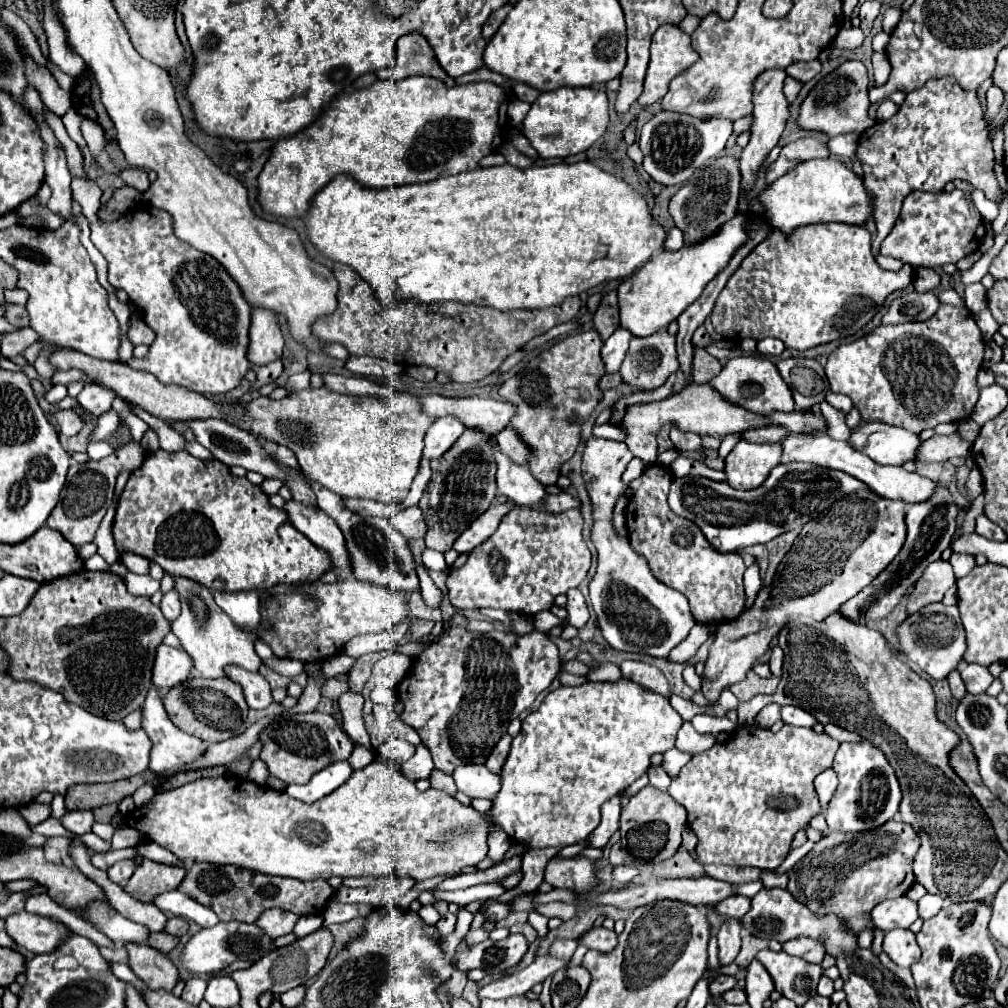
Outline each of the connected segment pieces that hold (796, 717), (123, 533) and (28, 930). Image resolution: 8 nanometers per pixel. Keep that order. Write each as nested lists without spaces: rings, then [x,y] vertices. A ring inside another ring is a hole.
[[[782,706],[780,714],[782,714],[784,724],[804,726],[804,728],[812,728],[816,724],[816,718],[810,712],[806,712],[802,708],[796,708],[796,706]]]
[[[186,450],[146,452],[142,466],[130,474],[124,486],[116,506],[112,536],[118,554],[132,552],[144,556],[160,564],[166,574],[190,578],[212,592],[266,590],[274,584],[316,582],[332,568],[328,554],[298,532],[288,514],[268,502],[260,486],[254,486],[248,478],[234,476],[230,468],[218,460],[200,460]]]
[[[26,910],[4,918],[8,936],[22,948],[34,954],[54,952],[56,946],[66,938],[68,928],[52,918],[30,914]]]

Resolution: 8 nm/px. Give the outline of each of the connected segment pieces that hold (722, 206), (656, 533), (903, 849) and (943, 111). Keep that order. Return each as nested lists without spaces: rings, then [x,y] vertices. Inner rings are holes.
[[[726,154],[710,164],[706,164],[702,170],[698,170],[670,200],[670,214],[674,218],[676,228],[684,234],[684,244],[690,242],[702,242],[702,238],[710,238],[722,222],[728,222],[728,218],[734,218],[738,212],[738,198],[740,198],[740,170],[736,164],[736,158]]]
[[[652,464],[646,466],[642,476],[632,480],[632,496],[626,506],[626,528],[632,548],[642,554],[652,574],[666,586],[682,592],[688,598],[690,614],[698,624],[722,624],[734,620],[744,612],[744,560],[740,554],[718,554],[704,538],[700,528],[674,514],[666,502],[666,468]]]
[[[896,820],[882,824],[878,830],[860,834],[830,832],[788,872],[788,892],[798,902],[810,906],[812,912],[834,912],[850,931],[858,934],[864,928],[874,928],[870,910],[878,902],[898,898],[914,884],[912,862],[918,848],[920,838],[914,828]]]
[[[934,78],[906,94],[906,100],[892,118],[876,122],[860,134],[856,158],[864,166],[866,188],[874,194],[874,222],[878,231],[872,241],[874,257],[900,216],[902,200],[912,190],[940,192],[946,182],[958,178],[980,188],[994,202],[1002,200],[1004,194],[996,182],[992,142],[978,94],[962,90],[954,78]]]

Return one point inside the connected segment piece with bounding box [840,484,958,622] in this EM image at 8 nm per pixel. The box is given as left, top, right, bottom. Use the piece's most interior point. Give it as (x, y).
(931, 524)

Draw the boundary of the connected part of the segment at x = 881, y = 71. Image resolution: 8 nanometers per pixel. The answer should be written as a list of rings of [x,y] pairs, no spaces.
[[[872,52],[872,66],[874,66],[874,80],[876,84],[884,84],[890,76],[890,62],[884,52]]]

